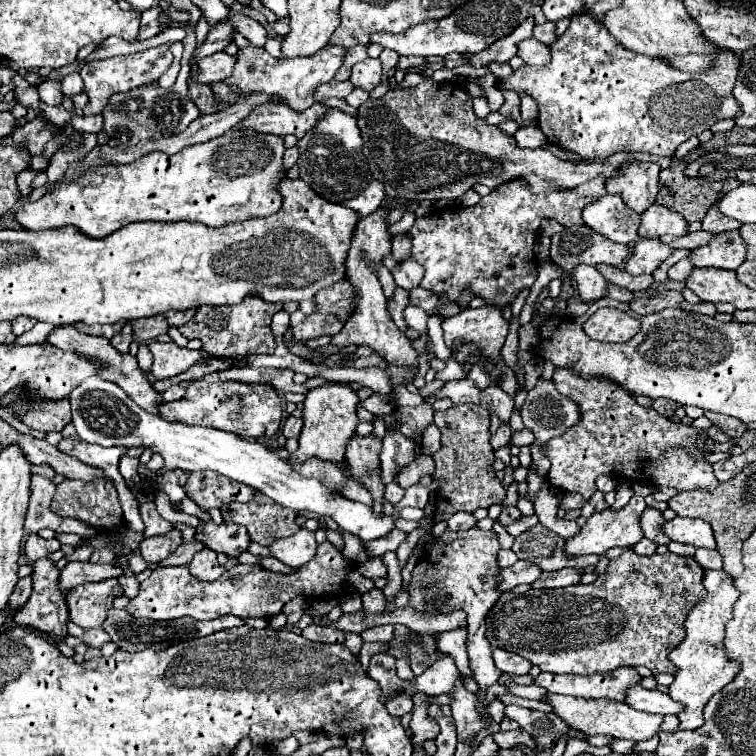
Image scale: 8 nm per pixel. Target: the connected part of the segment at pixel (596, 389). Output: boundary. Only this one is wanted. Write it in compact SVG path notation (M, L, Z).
M556 368L552 376L556 388L560 394L572 398L582 412L582 420L566 430L562 436L552 438L546 442L546 456L552 462L552 468L548 470L548 480L552 486L564 490L564 492L580 492L584 500L588 500L596 492L596 478L602 474L614 474L614 476L624 476L632 480L646 480L656 486L672 486L676 490L710 490L718 486L718 480L714 478L712 464L704 460L694 460L690 456L692 450L700 450L694 446L696 440L704 438L706 434L702 430L696 430L694 426L686 424L674 424L672 420L660 416L652 408L640 406L632 394L628 394L620 384L616 384L610 378L582 378L572 368Z

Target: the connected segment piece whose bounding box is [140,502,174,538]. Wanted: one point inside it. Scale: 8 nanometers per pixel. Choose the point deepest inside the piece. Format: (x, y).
(155, 525)

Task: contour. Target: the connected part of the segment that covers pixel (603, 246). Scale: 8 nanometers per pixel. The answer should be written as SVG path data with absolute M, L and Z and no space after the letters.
M570 226L562 232L552 236L552 250L550 258L554 264L562 266L566 272L572 272L576 264L610 264L610 266L624 266L630 258L630 246L618 244L590 226Z

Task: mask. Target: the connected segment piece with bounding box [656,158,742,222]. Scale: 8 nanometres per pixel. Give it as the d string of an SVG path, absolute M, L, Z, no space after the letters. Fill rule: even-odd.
M672 158L670 168L660 170L660 192L656 198L656 204L670 208L672 212L678 212L686 218L686 222L694 222L694 220L702 220L708 212L708 208L718 200L718 196L730 192L732 188L740 186L742 182L736 178L726 178L726 180L708 180L708 178L690 178L684 174L688 162L682 158Z

